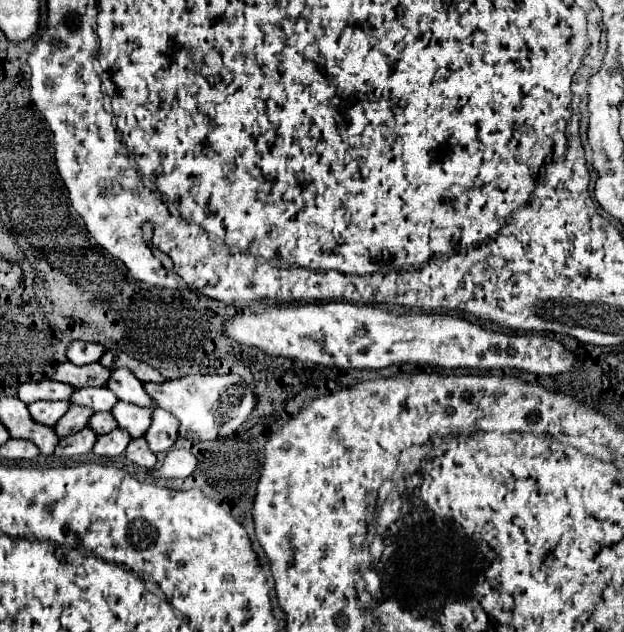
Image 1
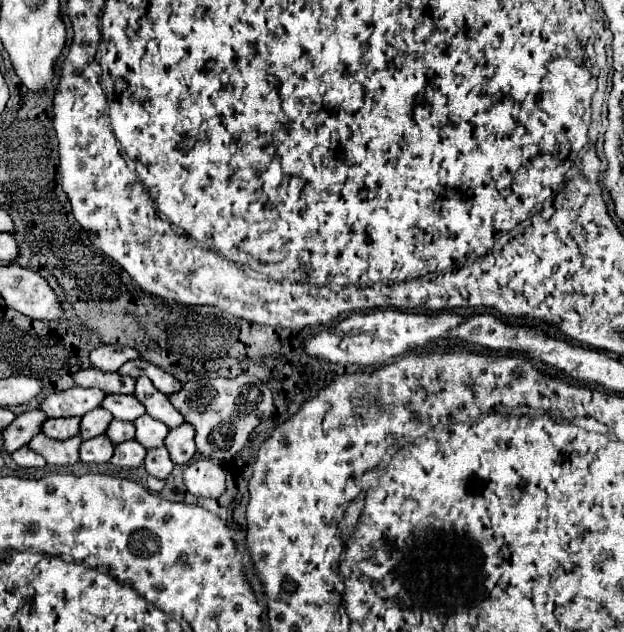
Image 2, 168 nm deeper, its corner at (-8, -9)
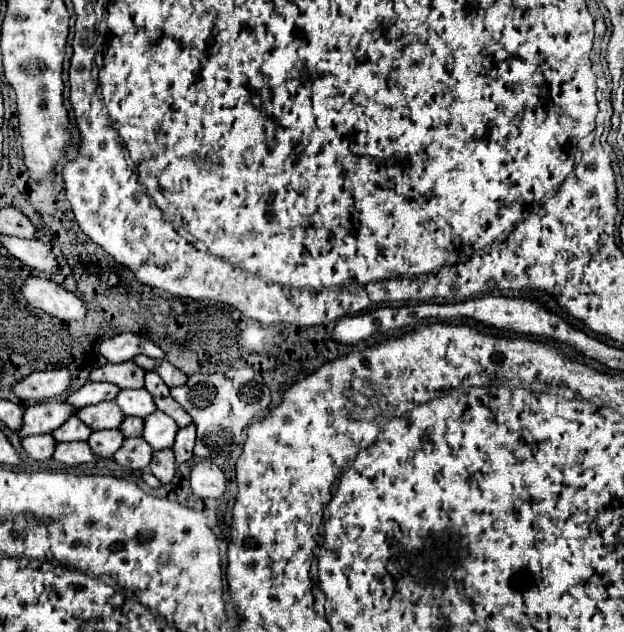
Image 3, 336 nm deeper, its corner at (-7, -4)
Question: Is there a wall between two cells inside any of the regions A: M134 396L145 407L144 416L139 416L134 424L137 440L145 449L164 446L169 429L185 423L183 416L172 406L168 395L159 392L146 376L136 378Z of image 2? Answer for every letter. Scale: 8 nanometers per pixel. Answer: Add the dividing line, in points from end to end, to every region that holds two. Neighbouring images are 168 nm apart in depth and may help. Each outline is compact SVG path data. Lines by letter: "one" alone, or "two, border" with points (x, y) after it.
A: two, border (145, 413), (162, 421), (170, 428)

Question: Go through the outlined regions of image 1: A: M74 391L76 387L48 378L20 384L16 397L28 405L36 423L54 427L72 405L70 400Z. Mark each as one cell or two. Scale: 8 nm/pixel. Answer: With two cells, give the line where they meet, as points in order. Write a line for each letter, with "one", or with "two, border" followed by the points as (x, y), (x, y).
A: two, border (69, 401), (35, 400), (28, 405)

